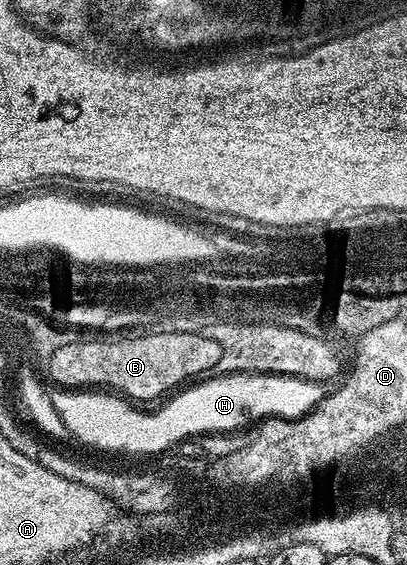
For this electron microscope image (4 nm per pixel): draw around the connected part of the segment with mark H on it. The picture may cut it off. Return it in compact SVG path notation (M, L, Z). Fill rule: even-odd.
M229 373L211 377L203 380L208 382L200 381L180 389L172 402L164 401L163 407L152 414L147 414L138 405L129 410L131 402L115 392L96 392L92 389L87 395L76 395L72 389L59 388L54 391L53 397L57 412L69 428L72 439L80 438L85 445L96 446L99 450L162 455L175 442L192 436L239 432L246 422L254 424L265 418L299 418L315 409L325 393L322 382L284 374Z

